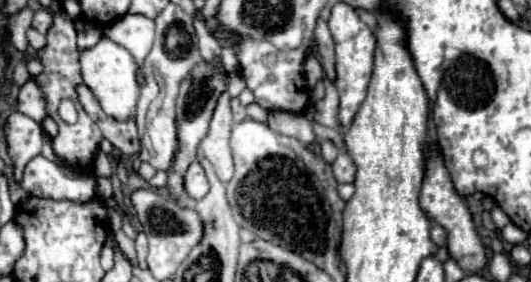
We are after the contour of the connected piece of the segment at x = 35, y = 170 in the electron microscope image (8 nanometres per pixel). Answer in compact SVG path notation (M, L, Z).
M42 154L34 156L24 170L22 188L38 198L52 200L76 200L86 202L94 196L94 180L92 176L68 178L58 164L44 158Z

